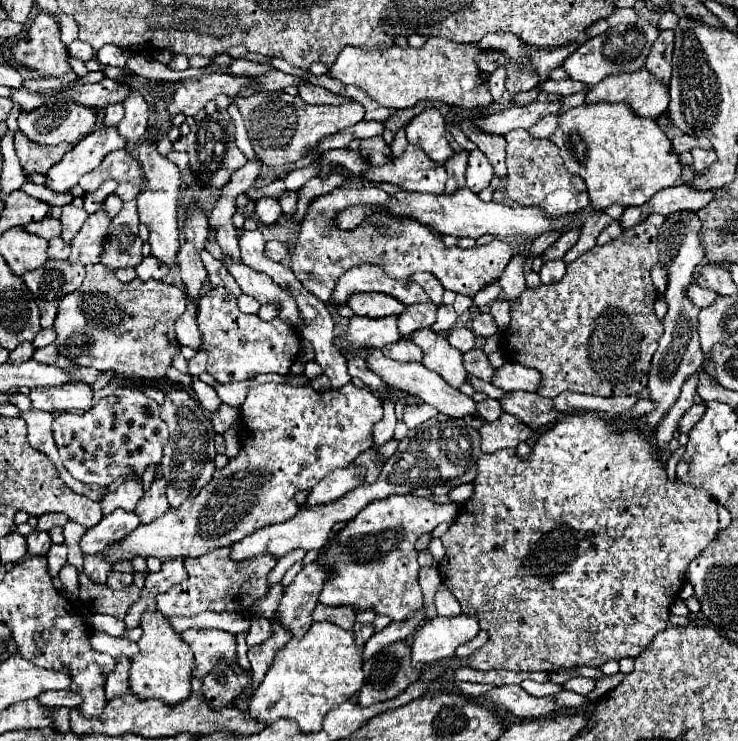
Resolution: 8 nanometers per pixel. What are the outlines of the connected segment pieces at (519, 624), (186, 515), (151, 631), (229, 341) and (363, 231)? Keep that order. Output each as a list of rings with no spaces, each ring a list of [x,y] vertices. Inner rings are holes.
[[[584,413],[576,417],[564,417],[554,427],[546,429],[530,449],[528,459],[520,459],[514,449],[496,451],[492,455],[480,455],[478,475],[472,481],[474,493],[464,503],[460,515],[450,529],[440,537],[446,549],[444,559],[438,565],[442,583],[458,599],[462,613],[476,617],[480,629],[488,631],[488,643],[468,657],[472,669],[508,669],[508,671],[560,671],[576,667],[598,667],[606,661],[618,661],[622,657],[638,657],[654,639],[654,635],[668,627],[670,607],[676,601],[682,585],[688,561],[700,555],[718,533],[716,501],[704,489],[692,489],[680,481],[668,481],[664,463],[658,459],[654,447],[646,437],[636,433],[634,425],[624,425],[620,417],[610,421]]]
[[[264,383],[248,391],[246,401],[242,403],[242,417],[248,417],[248,433],[242,437],[238,457],[222,471],[218,469],[212,481],[194,499],[184,501],[178,509],[170,509],[154,523],[140,525],[130,535],[104,549],[102,555],[110,565],[118,561],[132,561],[134,557],[156,557],[160,561],[198,557],[216,547],[228,547],[232,541],[240,541],[240,537],[246,537],[264,525],[288,521],[298,513],[298,503],[292,499],[296,491],[312,489],[328,473],[342,469],[358,453],[374,445],[372,425],[382,419],[382,403],[372,391],[356,389],[352,383],[344,385],[344,389],[330,389],[324,393],[316,393],[310,385],[292,387],[284,383]]]
[[[146,613],[142,617],[140,627],[144,631],[138,641],[140,653],[130,659],[132,663],[130,691],[136,693],[136,697],[140,699],[158,699],[166,705],[184,703],[192,693],[192,687],[190,687],[192,663],[194,663],[192,651],[188,649],[188,645],[184,645],[180,635],[174,633],[170,625],[166,625],[164,615],[160,613]]]
[[[214,287],[200,299],[198,327],[202,331],[204,349],[210,353],[206,371],[218,383],[246,381],[260,373],[286,375],[300,351],[300,337],[294,327],[282,319],[260,321],[258,315],[244,315],[236,305],[236,297],[226,287]]]
[[[362,187],[362,189],[334,189],[326,195],[316,197],[304,215],[302,231],[290,253],[292,271],[300,279],[300,283],[316,295],[320,301],[328,303],[328,297],[336,285],[336,281],[356,265],[378,265],[390,279],[408,281],[418,271],[430,271],[438,277],[438,281],[454,291],[468,297],[474,297],[482,287],[492,283],[500,277],[508,261],[512,259],[512,247],[506,241],[494,239],[488,245],[460,249],[460,247],[444,247],[440,235],[430,233],[424,225],[414,221],[412,217],[390,215],[388,211],[380,209],[390,201],[390,195],[384,193],[380,187]],[[352,205],[372,205],[376,211],[364,219],[356,229],[342,231],[336,227],[334,219],[342,209]]]

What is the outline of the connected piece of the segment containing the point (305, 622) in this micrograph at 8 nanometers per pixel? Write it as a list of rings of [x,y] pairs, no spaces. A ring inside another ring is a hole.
[[[320,563],[304,565],[302,571],[296,575],[296,579],[284,589],[282,601],[276,609],[278,621],[288,629],[288,633],[294,639],[300,639],[306,635],[310,625],[314,623],[310,613],[318,603],[318,593],[324,583],[324,569]]]

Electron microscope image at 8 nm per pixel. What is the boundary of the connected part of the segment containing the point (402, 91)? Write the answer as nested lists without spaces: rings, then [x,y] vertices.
[[[430,37],[426,41],[424,47],[420,49],[400,49],[400,47],[390,47],[388,51],[364,51],[364,49],[356,49],[356,47],[346,47],[336,63],[330,67],[330,75],[342,83],[350,83],[356,85],[358,89],[362,89],[368,97],[372,97],[374,101],[378,101],[382,107],[394,107],[394,109],[406,109],[406,107],[414,107],[420,101],[442,101],[446,105],[452,107],[460,107],[460,109],[474,109],[474,107],[484,107],[492,103],[492,95],[488,91],[488,85],[480,81],[478,73],[480,69],[474,63],[474,57],[480,49],[476,45],[460,45],[454,41],[448,41],[444,37]]]

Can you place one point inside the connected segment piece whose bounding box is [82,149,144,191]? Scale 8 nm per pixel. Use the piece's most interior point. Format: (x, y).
(119, 165)

